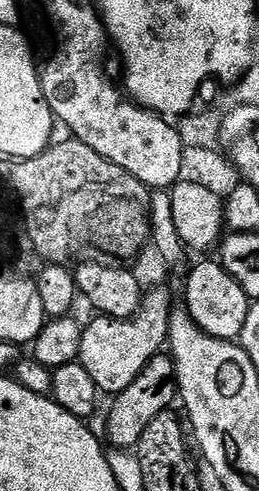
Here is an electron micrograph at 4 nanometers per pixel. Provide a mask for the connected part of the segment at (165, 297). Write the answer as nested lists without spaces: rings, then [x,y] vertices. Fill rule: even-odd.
[[[158,286],[154,291],[147,293],[142,300],[142,309],[134,315],[133,318],[108,318],[105,316],[94,316],[89,323],[85,323],[80,340],[80,352],[78,353],[78,362],[88,370],[92,380],[98,386],[103,395],[117,396],[140,376],[140,372],[146,365],[152,361],[154,355],[159,353],[167,345],[170,336],[170,312],[172,303],[170,303],[170,294],[164,287]]]

